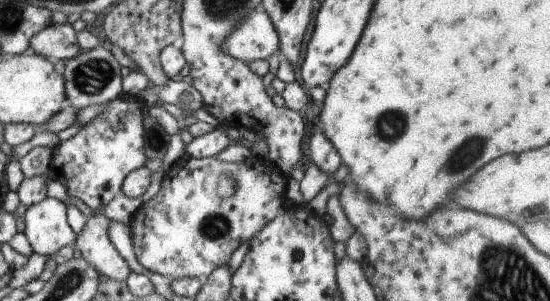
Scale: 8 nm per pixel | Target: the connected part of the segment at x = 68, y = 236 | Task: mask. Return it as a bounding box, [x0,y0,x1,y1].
[24,196,77,258]

